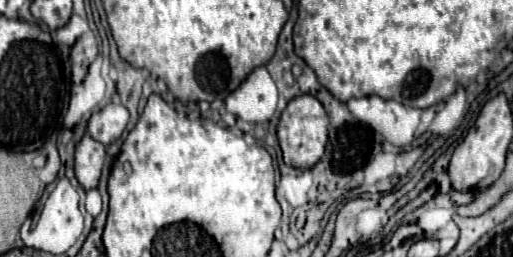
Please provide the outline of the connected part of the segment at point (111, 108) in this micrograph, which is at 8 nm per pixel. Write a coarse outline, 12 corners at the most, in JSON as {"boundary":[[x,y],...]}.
{"boundary":[[109,103],[91,115],[87,131],[111,145],[121,137],[129,111]]}

